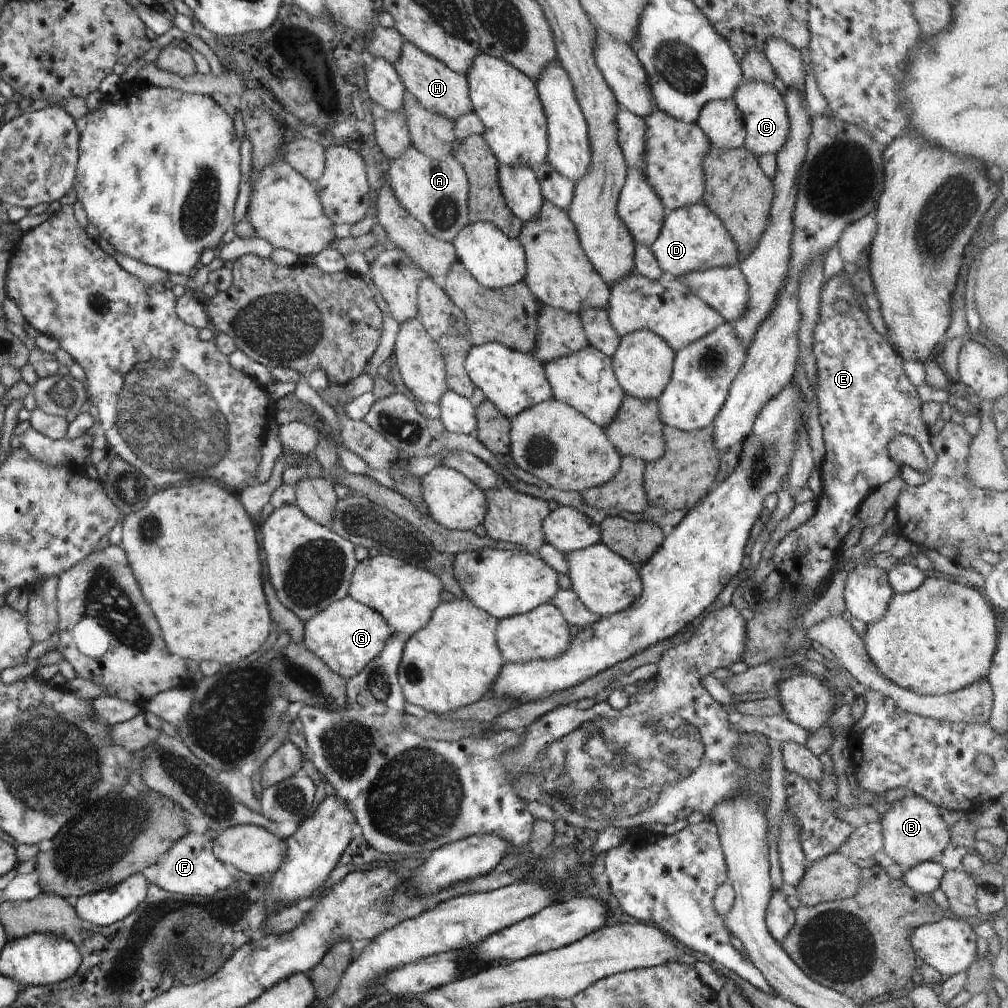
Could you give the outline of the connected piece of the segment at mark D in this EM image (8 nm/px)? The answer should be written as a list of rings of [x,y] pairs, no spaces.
[[[702,201],[667,212],[651,251],[661,270],[672,274],[674,278],[682,278],[698,270],[738,266],[739,252],[735,240],[732,240],[722,220]]]

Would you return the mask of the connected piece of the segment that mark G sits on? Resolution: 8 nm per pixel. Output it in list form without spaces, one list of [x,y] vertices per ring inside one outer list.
[[[348,594],[306,621],[302,642],[314,656],[321,658],[322,662],[325,662],[332,672],[339,674],[347,681],[354,678],[376,656],[380,656],[380,652],[384,650],[384,646],[392,634],[393,631],[390,630],[390,626],[378,612],[369,606],[356,602]]]

